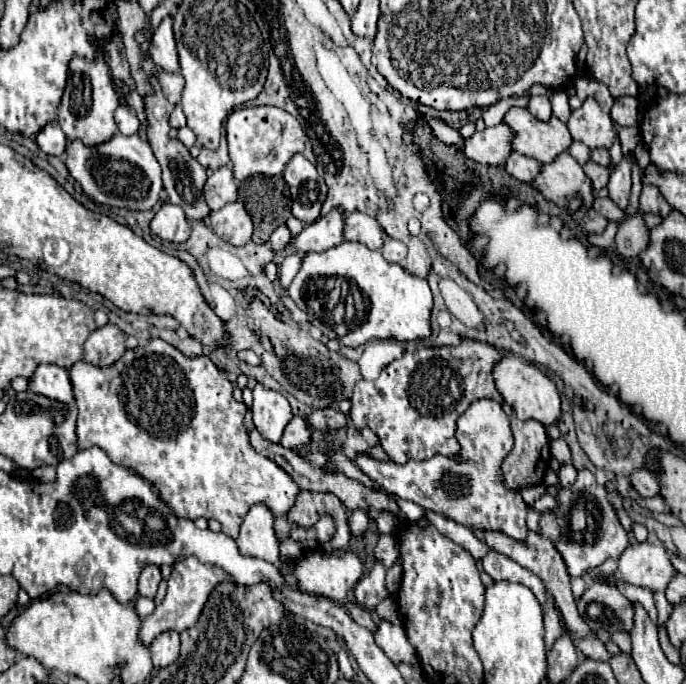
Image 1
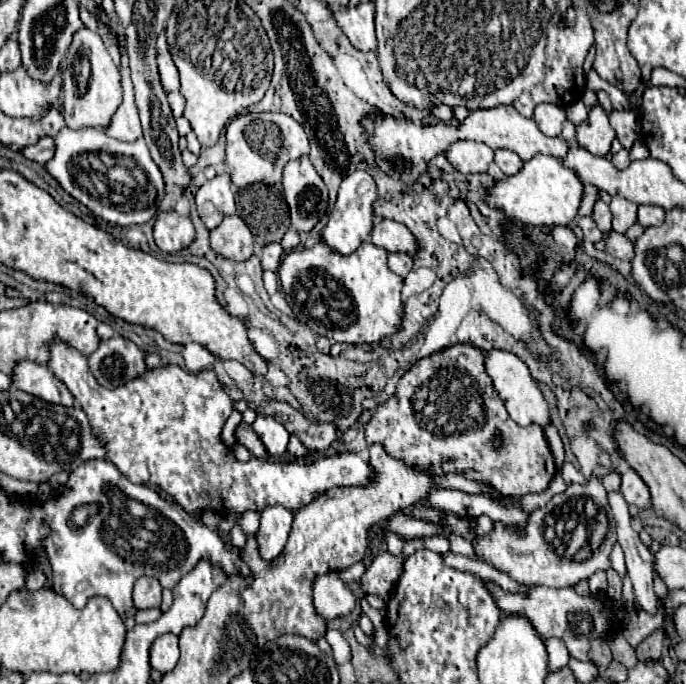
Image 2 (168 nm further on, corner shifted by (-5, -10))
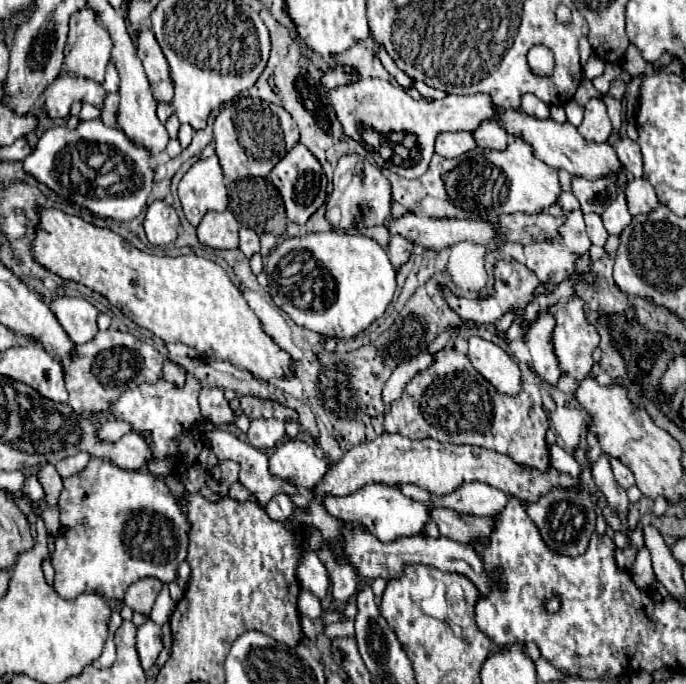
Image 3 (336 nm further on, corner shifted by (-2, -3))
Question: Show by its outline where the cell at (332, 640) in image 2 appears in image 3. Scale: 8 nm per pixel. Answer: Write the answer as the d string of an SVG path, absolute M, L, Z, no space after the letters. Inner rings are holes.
M301 590L301 594L299 594L299 612L303 616L307 616L309 620L319 622L321 614L323 614L323 608L321 608L321 602L311 592Z

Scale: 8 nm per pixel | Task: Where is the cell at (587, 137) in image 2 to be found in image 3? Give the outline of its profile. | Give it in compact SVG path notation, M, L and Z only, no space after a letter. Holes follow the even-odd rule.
M591 98L585 104L585 118L579 126L579 132L585 140L591 142L607 142L611 134L611 120L607 116L607 108L599 98Z

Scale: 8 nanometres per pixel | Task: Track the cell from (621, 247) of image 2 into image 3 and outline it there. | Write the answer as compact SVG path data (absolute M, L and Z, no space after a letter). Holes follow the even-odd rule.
M585 214L585 224L587 224L587 234L589 234L591 242L597 244L597 246L605 246L607 238L609 238L609 232L603 228L601 216L597 216L597 214Z

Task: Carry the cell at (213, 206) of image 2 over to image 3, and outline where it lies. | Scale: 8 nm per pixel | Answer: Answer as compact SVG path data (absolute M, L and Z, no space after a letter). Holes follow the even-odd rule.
M217 156L199 160L179 182L179 198L187 220L197 226L209 210L227 210L227 186Z

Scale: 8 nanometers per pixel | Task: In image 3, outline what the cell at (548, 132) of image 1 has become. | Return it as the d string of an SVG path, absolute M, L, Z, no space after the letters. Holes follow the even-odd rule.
M359 78L355 84L345 84L329 92L329 102L343 126L343 132L359 142L379 168L395 172L403 178L419 178L425 174L433 156L435 136L439 132L473 132L483 120L499 122L499 106L491 96L447 96L443 100L419 102L413 100L401 86L393 86L381 78Z

